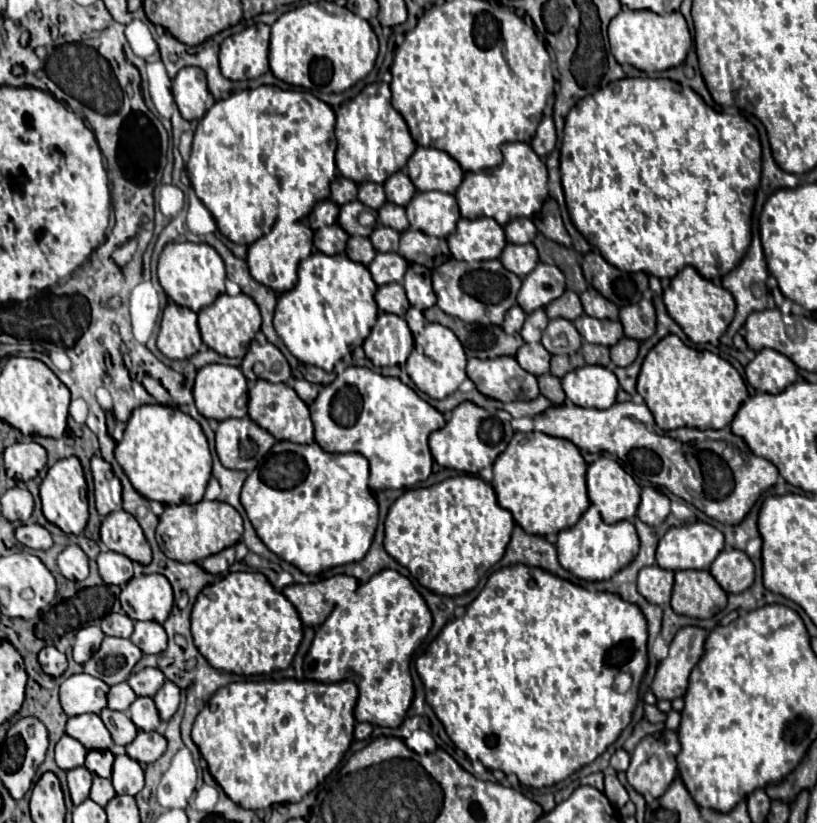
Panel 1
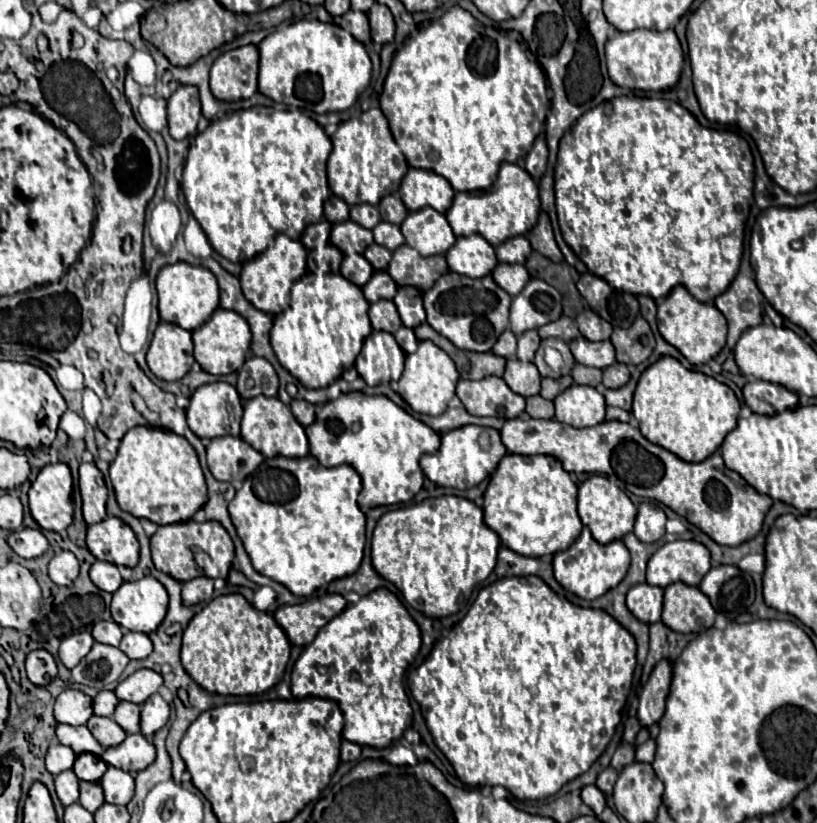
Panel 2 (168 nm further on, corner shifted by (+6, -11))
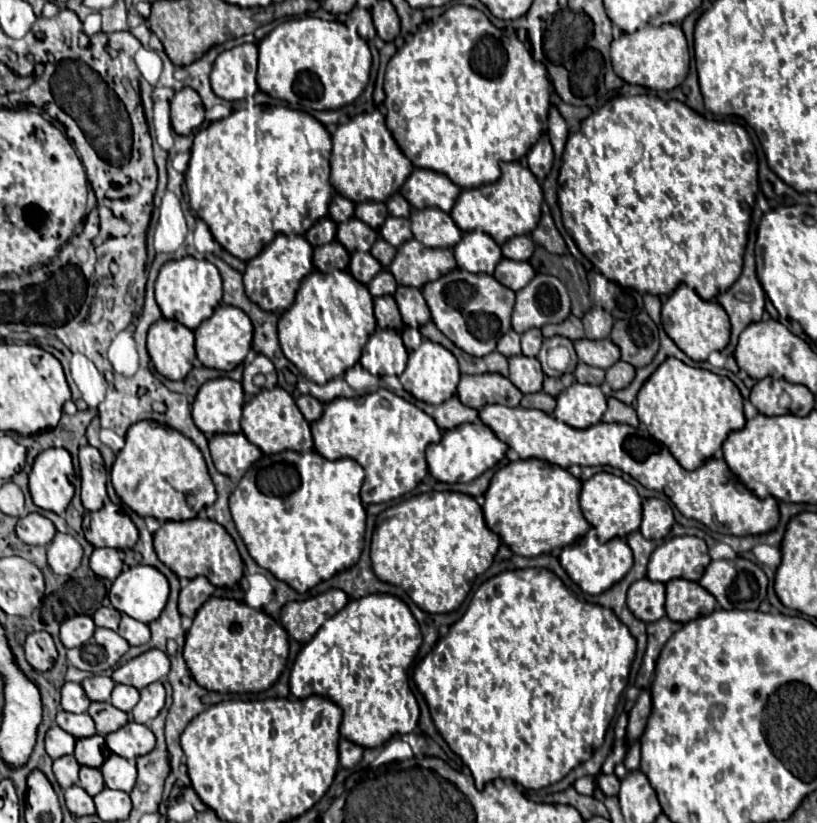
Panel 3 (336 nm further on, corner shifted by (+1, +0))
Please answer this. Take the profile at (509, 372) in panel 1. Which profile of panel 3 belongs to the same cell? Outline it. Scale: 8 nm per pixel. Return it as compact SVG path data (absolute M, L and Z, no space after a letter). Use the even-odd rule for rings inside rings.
M463 374L457 386L457 396L465 406L475 410L483 408L485 404L519 406L519 400L523 398L521 390L501 374Z

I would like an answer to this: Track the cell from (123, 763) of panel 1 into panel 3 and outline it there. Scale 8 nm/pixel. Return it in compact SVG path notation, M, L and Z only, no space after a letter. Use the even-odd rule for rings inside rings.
M111 754L99 770L103 772L105 786L109 786L113 790L131 792L131 788L135 786L137 770L135 770L135 764L131 760L125 760L117 754Z

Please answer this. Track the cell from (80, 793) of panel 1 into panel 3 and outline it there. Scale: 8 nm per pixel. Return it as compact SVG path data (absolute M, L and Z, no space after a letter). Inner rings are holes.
M73 754L61 756L53 762L53 774L63 790L73 784L79 784L79 762L75 760Z

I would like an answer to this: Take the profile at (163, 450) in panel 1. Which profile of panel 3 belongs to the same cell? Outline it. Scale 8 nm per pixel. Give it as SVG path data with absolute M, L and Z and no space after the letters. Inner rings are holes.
M141 420L125 434L125 446L111 468L111 484L117 496L141 518L153 516L161 522L191 520L199 510L217 500L215 486L199 448L181 432Z

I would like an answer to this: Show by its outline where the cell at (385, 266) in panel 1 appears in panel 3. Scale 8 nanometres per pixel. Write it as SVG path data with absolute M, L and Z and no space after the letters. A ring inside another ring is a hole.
M381 270L371 282L369 282L369 292L373 296L393 296L393 292L397 290L397 282L395 278L391 276L391 272L387 270Z

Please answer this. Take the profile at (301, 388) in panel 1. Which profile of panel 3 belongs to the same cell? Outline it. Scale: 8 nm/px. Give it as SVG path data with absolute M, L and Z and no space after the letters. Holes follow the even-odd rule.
M313 396L297 398L297 406L299 406L299 410L301 410L301 414L305 416L307 422L315 422L323 412L323 404L319 400L315 400Z

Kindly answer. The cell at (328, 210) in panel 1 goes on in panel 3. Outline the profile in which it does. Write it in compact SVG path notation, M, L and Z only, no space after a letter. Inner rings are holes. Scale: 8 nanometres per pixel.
M323 218L319 220L311 230L305 232L305 238L309 240L309 244L313 246L321 246L321 244L329 244L335 240L335 232L337 232L337 224L333 220Z

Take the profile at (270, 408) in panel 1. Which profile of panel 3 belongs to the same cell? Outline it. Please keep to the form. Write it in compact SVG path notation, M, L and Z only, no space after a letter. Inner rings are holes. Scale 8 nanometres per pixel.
M281 386L271 390L263 388L253 400L243 408L241 431L249 442L257 444L263 454L293 450L293 452L316 452L313 447L313 438L309 430L309 422L299 412L293 396L285 392Z

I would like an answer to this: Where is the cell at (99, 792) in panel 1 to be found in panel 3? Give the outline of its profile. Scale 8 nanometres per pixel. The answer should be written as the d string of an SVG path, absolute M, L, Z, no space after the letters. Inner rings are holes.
M81 766L81 772L79 772L79 786L87 790L89 796L95 796L99 794L103 788L105 788L105 782L103 782L103 776L97 768L89 768L89 766Z

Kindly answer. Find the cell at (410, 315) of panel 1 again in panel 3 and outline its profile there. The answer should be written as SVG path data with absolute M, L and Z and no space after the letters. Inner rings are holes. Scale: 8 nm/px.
M405 328L405 330L401 332L401 338L408 351L417 350L423 342L423 336L420 331L413 330L413 328Z

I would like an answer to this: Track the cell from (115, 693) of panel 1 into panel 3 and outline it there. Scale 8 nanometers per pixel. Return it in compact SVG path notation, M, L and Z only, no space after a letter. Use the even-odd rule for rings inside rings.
M93 676L93 678L85 678L81 682L85 694L89 696L89 700L95 702L107 702L111 698L111 690L115 686L115 682L109 676Z

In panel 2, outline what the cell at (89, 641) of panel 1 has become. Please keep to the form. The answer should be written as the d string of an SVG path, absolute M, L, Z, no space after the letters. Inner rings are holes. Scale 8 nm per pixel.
M76 633L76 635L70 635L66 637L62 643L60 643L60 661L66 665L66 669L72 669L76 667L86 655L88 651L92 649L94 645L94 639L90 633Z

